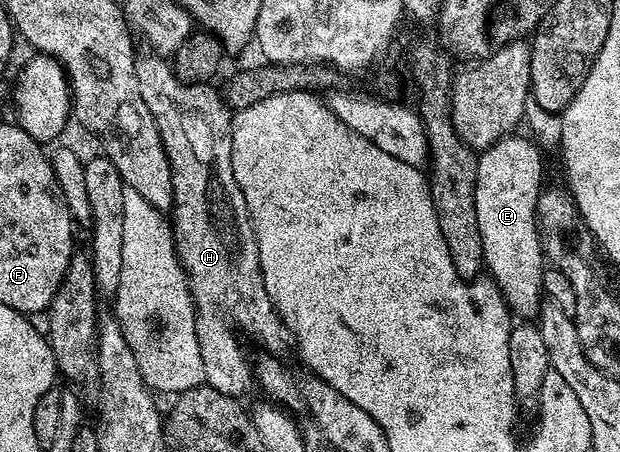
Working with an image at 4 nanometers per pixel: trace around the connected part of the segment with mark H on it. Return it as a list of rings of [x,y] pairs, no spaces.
[[[155,53],[141,54],[136,60],[136,72],[138,73],[138,89],[142,93],[142,101],[146,101],[146,109],[150,109],[150,113],[154,117],[154,121],[160,130],[162,137],[162,145],[166,149],[166,157],[170,161],[170,169],[172,170],[172,210],[170,212],[171,229],[174,232],[175,247],[177,257],[180,259],[181,266],[184,267],[185,273],[188,274],[188,284],[190,285],[190,293],[192,300],[196,306],[196,332],[198,333],[198,345],[202,349],[202,365],[204,366],[204,378],[207,386],[218,389],[218,393],[226,393],[237,397],[244,397],[251,387],[254,387],[254,367],[251,362],[244,360],[244,355],[240,352],[240,347],[236,344],[236,335],[232,332],[232,326],[237,323],[242,330],[248,335],[253,335],[260,343],[265,343],[265,348],[276,349],[280,343],[280,338],[285,338],[286,328],[284,322],[280,319],[280,315],[276,312],[276,307],[270,301],[270,297],[266,293],[266,285],[264,278],[260,272],[260,254],[258,253],[258,241],[256,234],[252,228],[252,218],[246,209],[246,197],[242,197],[242,189],[238,189],[238,181],[234,177],[234,165],[232,164],[232,117],[233,112],[224,100],[223,94],[219,90],[215,91],[215,86],[206,83],[183,83],[176,76],[172,69],[172,64],[163,55]]]

